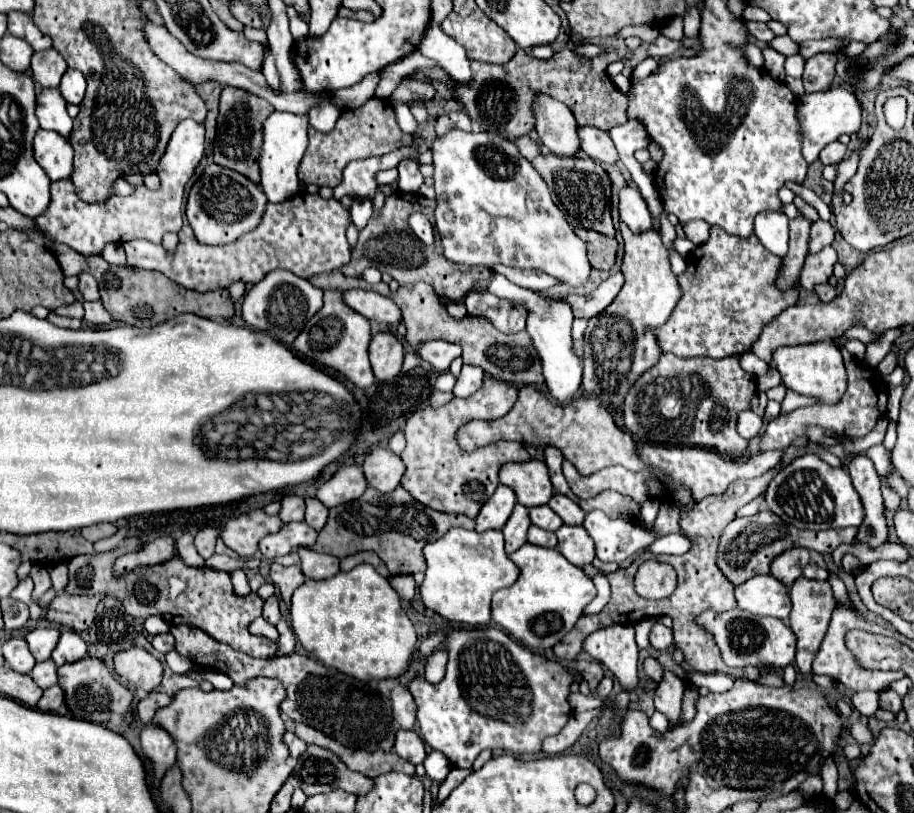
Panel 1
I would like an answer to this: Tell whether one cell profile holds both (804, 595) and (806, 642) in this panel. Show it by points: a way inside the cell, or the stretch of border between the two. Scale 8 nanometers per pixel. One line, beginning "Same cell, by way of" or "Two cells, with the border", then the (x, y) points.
Same cell, by way of (805, 619)

